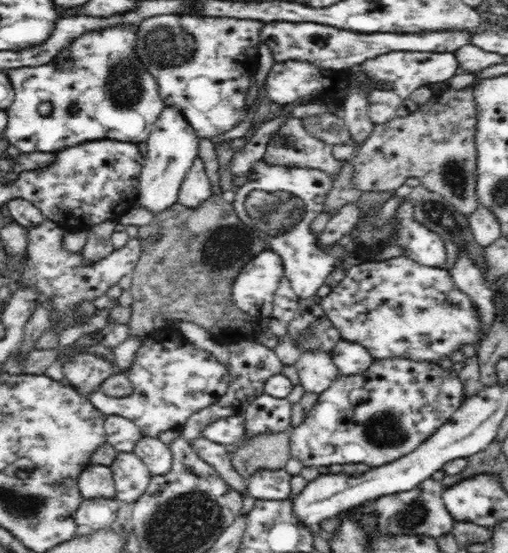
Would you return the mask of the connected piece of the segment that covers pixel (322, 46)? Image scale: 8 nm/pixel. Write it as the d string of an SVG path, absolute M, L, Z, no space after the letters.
M287 21L268 22L262 27L261 41L268 44L276 63L282 61L304 61L315 67L329 71L344 72L350 67L366 63L378 55L386 55L390 51L422 51L431 53L452 53L460 47L471 45L471 33L466 30L440 30L422 33L370 33L345 30L342 28L322 25L321 23Z

